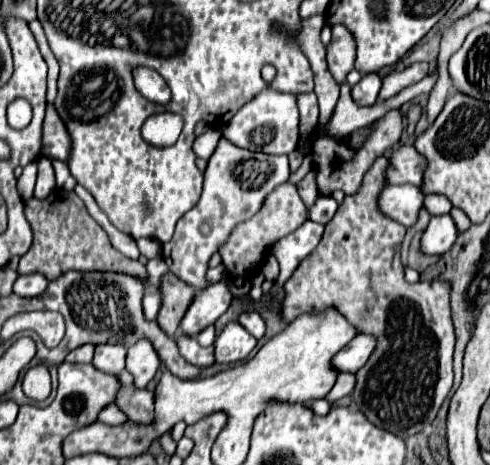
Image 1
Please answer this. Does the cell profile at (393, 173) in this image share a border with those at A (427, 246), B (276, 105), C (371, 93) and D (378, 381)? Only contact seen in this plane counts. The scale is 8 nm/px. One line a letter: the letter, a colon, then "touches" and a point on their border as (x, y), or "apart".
A: apart
B: apart
C: apart
D: touches (384, 172)

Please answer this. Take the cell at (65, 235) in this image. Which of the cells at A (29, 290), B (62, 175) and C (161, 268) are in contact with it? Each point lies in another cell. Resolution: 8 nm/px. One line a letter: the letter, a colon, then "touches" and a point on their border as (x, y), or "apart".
A: touches (38, 272)
B: touches (64, 189)
C: touches (146, 272)

